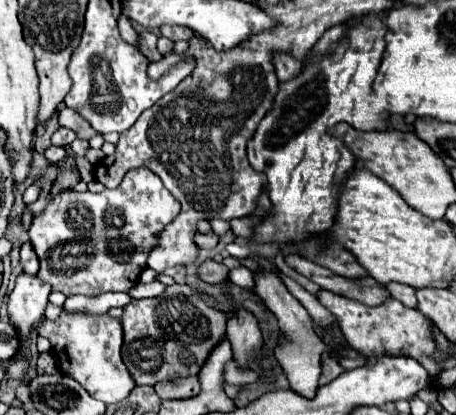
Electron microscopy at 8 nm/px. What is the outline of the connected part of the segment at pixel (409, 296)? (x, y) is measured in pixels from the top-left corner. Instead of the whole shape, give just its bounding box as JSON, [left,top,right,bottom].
[386,283,418,307]

